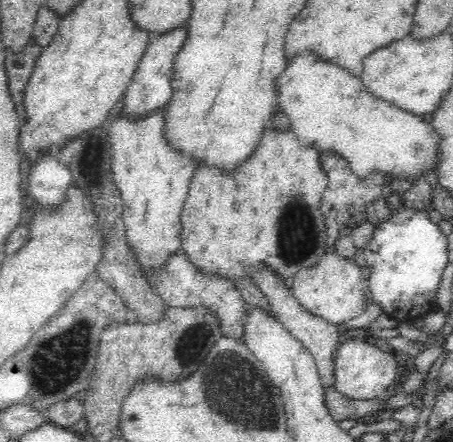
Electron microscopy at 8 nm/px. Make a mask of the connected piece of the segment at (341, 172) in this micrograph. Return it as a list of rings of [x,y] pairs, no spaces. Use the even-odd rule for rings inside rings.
[[[326,149],[320,151],[322,169],[328,175],[328,189],[321,198],[321,213],[325,218],[327,246],[326,252],[335,252],[334,244],[342,236],[350,236],[358,223],[366,221],[365,206],[380,197],[383,191],[384,175],[380,171],[372,171],[363,177],[350,169],[350,163],[342,155]]]

